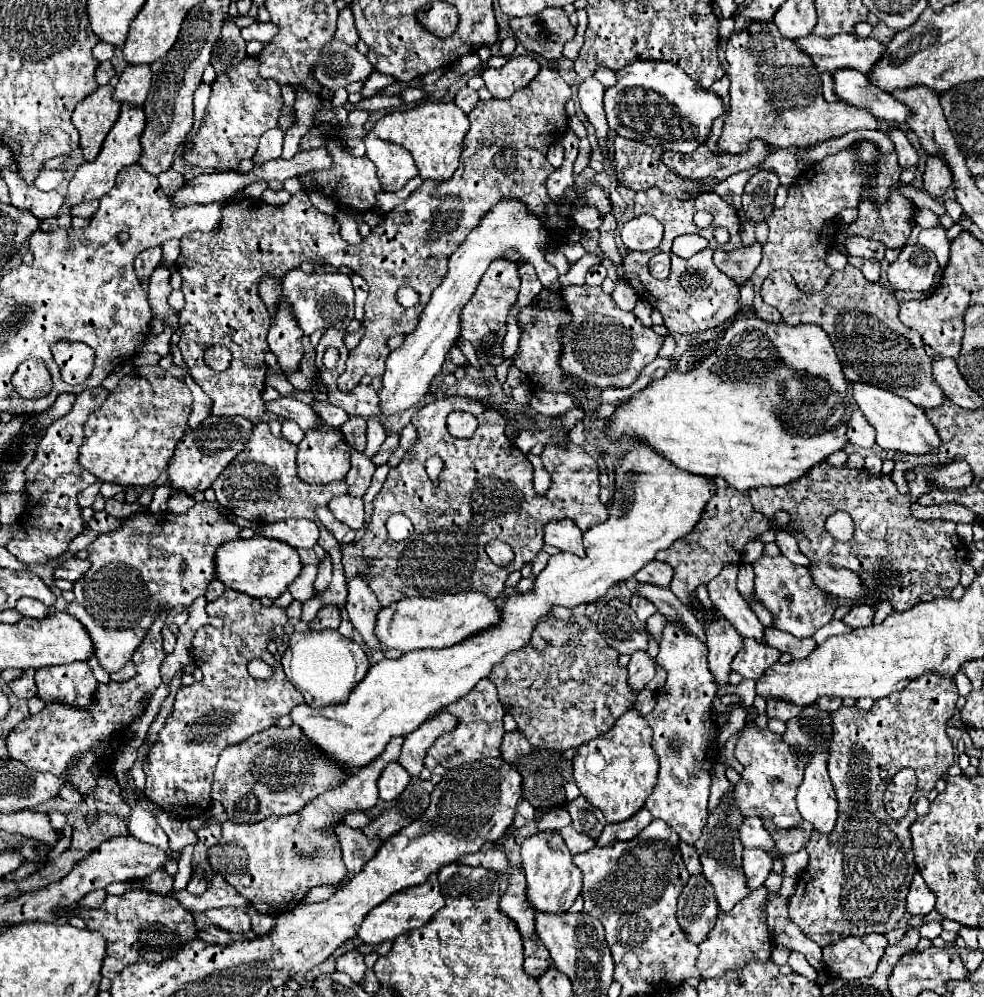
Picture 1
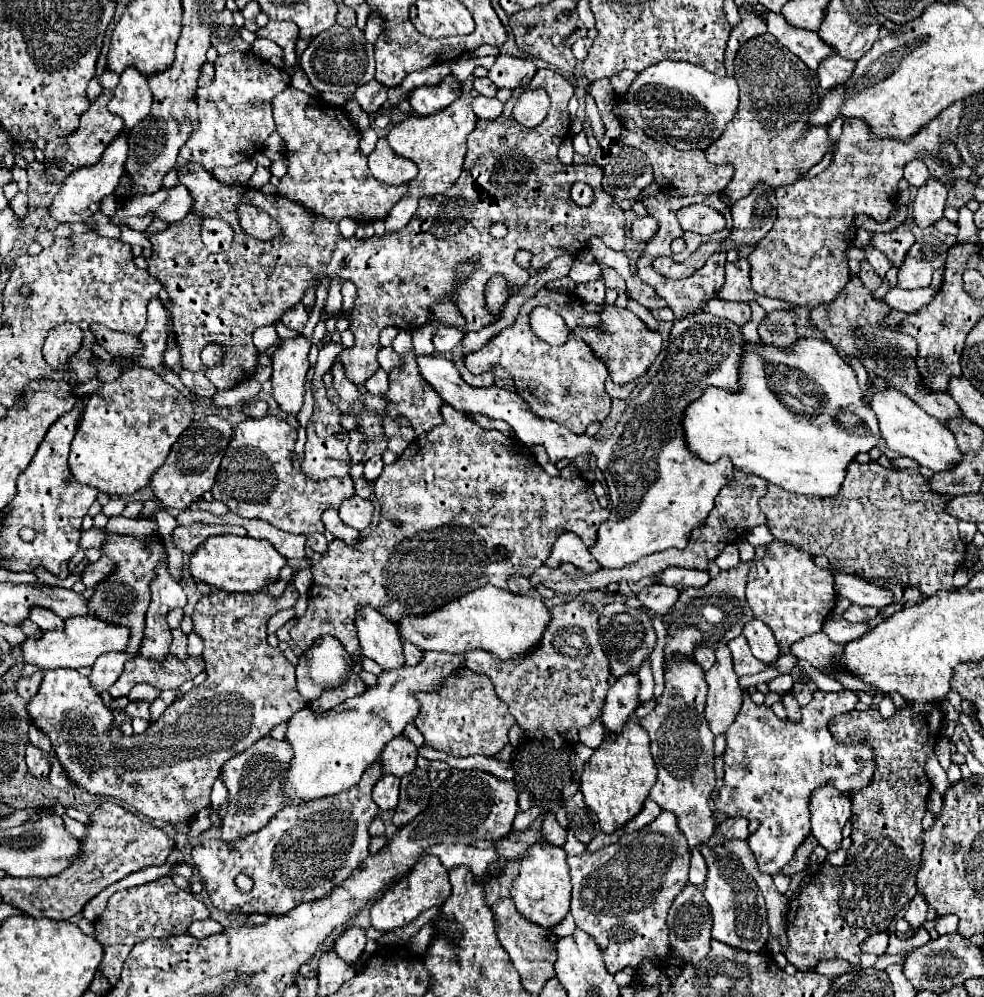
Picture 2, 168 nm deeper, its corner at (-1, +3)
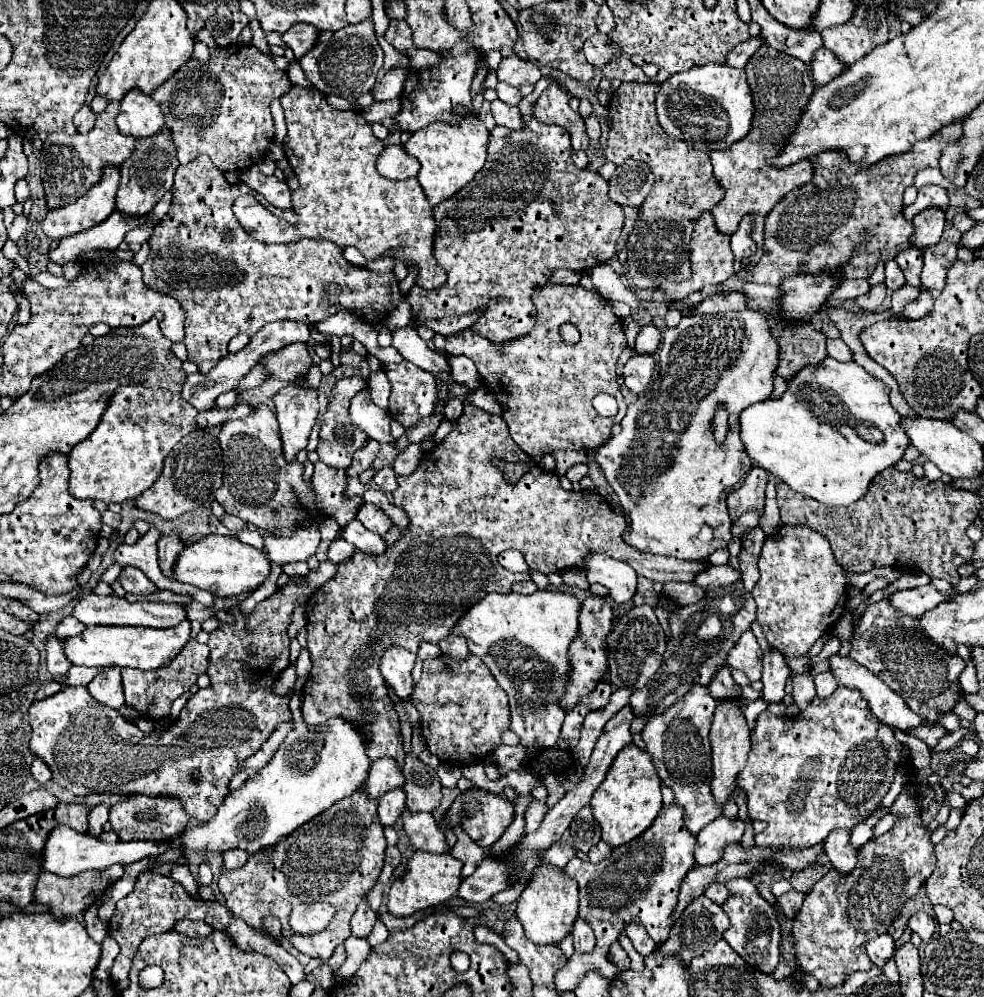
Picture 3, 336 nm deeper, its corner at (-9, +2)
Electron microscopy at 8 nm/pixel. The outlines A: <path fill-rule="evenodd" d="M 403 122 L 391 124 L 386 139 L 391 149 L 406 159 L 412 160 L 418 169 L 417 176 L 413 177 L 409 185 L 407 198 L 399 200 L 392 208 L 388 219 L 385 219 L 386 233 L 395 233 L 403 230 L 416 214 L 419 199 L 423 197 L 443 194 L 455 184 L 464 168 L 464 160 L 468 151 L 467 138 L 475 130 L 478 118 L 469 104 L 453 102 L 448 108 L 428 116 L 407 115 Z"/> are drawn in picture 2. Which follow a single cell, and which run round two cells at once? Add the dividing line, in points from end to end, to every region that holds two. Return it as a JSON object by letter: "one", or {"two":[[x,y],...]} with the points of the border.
{"A":"one"}

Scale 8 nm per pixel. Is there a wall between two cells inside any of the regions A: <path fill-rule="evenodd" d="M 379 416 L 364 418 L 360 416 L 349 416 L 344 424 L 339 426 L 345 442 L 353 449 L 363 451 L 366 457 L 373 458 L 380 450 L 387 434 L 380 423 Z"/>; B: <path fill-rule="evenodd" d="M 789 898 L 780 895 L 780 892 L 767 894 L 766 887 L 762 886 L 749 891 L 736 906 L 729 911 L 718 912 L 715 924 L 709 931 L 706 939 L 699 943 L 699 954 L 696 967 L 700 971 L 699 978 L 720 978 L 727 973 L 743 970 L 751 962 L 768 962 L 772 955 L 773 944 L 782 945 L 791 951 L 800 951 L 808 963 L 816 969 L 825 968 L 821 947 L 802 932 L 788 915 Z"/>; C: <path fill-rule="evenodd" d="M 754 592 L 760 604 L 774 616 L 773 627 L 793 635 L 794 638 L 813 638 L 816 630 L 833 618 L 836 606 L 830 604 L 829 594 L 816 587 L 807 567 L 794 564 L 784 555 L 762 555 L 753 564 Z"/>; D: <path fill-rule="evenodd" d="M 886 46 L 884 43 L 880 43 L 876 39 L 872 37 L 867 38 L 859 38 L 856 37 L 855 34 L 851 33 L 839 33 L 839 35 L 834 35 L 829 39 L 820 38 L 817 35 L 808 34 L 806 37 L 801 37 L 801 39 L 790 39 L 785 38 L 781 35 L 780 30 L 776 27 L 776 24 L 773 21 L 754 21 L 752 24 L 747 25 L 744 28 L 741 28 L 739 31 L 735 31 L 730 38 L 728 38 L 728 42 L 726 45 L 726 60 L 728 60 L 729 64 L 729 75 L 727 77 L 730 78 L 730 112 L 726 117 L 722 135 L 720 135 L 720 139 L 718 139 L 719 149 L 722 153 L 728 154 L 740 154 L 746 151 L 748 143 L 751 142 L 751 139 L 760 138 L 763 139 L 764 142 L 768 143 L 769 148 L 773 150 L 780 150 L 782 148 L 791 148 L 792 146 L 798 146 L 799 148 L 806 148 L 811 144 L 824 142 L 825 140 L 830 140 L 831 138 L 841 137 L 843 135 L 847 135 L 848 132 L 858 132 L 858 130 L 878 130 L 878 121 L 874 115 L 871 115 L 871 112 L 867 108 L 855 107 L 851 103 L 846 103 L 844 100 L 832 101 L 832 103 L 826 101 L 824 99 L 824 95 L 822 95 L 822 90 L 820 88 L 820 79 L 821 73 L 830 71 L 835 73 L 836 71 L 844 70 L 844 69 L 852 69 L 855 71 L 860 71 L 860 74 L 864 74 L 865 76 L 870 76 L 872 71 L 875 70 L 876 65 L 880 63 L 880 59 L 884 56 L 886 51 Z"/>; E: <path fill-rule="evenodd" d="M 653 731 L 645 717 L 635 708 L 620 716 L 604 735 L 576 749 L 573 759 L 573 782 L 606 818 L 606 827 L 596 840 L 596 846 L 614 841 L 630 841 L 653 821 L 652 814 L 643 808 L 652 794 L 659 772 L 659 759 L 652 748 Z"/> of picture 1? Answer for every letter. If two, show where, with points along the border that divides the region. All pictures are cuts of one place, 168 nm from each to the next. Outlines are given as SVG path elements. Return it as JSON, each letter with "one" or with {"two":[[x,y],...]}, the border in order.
{"A":{"two":[[368,419],[365,423],[366,444],[363,450]]},"B":{"two":[[769,896],[764,906],[767,913],[767,928],[774,942]]},"C":"one","D":{"two":[[796,40],[796,43],[807,53],[820,74]]},"E":{"two":[[643,808],[626,820],[607,824]]}}

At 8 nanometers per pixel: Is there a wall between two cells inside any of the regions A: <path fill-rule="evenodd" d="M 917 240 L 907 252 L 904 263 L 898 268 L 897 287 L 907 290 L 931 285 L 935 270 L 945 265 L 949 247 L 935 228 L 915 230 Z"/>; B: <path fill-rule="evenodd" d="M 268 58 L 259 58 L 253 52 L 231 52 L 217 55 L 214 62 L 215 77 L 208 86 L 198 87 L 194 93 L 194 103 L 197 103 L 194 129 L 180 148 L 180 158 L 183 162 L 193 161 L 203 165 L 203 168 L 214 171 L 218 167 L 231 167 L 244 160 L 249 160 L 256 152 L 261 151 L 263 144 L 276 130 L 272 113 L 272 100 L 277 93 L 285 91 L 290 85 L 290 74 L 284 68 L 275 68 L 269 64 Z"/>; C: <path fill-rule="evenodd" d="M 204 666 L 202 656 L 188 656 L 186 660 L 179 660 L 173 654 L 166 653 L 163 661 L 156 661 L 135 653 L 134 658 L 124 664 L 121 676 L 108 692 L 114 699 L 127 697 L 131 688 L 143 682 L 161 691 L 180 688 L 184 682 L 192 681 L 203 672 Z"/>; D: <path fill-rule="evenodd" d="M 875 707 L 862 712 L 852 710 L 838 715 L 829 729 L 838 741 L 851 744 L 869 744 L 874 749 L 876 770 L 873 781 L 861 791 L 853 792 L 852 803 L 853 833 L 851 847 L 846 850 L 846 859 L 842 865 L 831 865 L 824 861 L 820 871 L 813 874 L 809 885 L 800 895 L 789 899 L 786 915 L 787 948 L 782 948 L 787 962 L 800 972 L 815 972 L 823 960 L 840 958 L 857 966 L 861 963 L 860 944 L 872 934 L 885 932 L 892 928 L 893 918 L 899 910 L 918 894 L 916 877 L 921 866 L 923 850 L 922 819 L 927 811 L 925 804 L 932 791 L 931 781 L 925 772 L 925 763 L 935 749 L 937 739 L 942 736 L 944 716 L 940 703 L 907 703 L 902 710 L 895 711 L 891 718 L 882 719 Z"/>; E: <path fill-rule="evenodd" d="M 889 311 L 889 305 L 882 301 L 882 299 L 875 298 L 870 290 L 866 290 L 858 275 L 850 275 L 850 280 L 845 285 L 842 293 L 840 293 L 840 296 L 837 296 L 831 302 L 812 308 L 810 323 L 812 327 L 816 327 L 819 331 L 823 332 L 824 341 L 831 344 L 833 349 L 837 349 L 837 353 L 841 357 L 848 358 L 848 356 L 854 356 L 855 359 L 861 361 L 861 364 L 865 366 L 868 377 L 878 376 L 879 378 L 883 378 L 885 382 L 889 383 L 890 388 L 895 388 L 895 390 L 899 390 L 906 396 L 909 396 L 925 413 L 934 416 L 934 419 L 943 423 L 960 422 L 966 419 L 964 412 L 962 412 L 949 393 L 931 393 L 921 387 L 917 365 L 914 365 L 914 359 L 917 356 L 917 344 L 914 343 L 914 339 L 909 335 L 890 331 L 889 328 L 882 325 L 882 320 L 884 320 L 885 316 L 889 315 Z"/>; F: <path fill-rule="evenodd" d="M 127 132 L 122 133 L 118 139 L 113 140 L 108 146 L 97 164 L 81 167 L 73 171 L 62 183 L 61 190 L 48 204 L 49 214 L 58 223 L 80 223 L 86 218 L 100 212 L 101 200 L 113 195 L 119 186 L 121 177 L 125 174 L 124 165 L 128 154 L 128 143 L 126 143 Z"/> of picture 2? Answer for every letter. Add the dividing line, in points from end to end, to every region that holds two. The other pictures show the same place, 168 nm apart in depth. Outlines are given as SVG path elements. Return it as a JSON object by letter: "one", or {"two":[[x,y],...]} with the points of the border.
{"A":"one","B":"one","C":"one","D":"one","E":"one","F":"one"}

